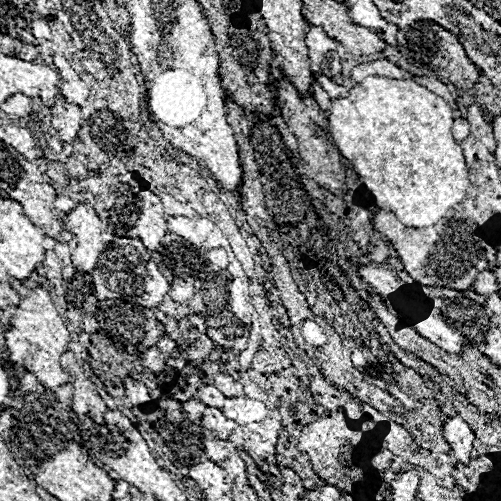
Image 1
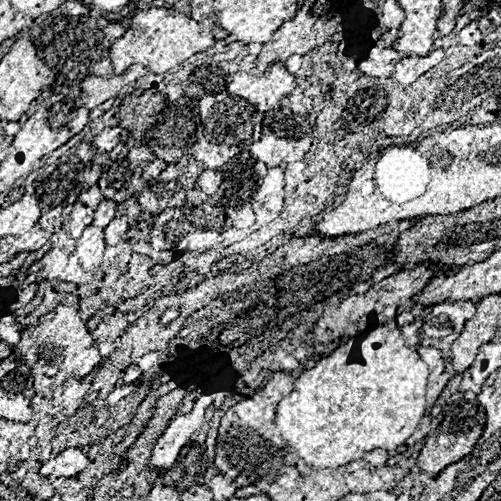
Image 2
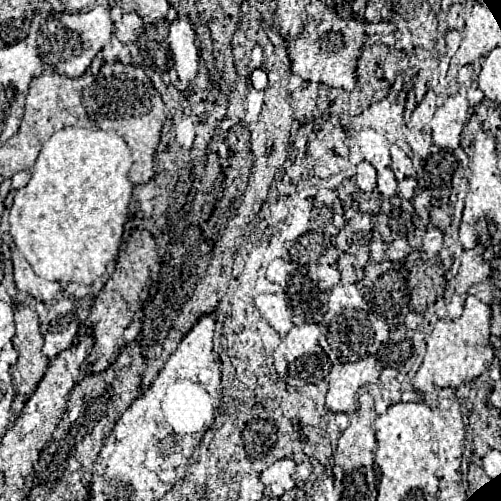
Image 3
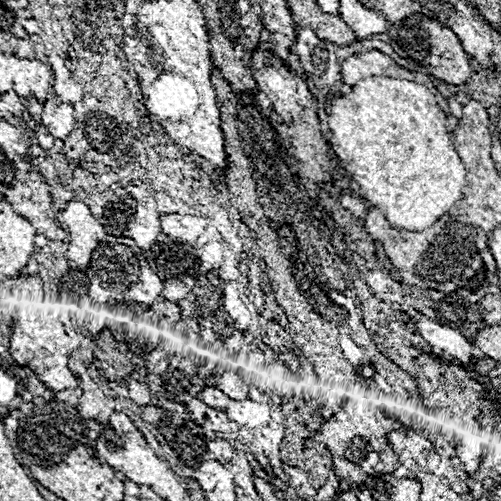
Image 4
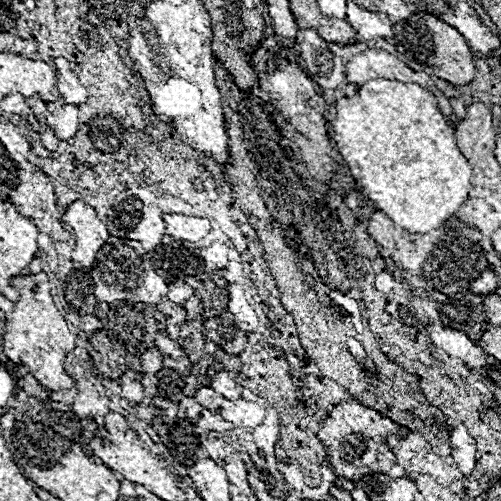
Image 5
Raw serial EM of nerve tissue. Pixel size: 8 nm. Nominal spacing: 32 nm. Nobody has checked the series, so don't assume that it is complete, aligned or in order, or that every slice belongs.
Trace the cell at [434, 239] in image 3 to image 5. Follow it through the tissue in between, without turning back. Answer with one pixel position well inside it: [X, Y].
[133, 391]

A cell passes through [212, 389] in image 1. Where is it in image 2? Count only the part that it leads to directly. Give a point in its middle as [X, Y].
[106, 211]

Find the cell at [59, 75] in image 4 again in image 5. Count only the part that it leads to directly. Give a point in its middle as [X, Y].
[72, 91]

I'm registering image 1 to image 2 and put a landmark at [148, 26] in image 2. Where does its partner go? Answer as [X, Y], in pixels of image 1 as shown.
[24, 349]

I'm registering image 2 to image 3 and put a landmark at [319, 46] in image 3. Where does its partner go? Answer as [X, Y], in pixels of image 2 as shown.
[64, 360]

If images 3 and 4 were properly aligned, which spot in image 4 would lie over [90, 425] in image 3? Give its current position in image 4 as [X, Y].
[224, 14]

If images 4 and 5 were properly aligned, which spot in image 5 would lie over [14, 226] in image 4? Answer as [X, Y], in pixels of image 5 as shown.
[19, 227]

